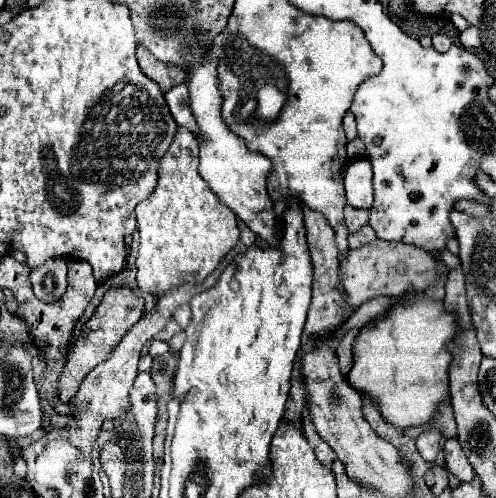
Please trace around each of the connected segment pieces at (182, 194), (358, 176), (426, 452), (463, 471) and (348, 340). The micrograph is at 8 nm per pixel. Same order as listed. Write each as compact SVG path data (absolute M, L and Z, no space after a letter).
M177 128L175 140L161 160L155 192L137 204L141 246L137 256L137 284L143 292L161 298L171 288L203 282L237 244L235 212L221 204L199 174L199 142L187 128Z
M367 158L351 162L345 170L345 192L347 202L353 208L371 208L374 201L373 168Z
M429 430L423 432L417 438L417 450L427 462L435 462L437 452L439 452L439 442L441 442L441 432L439 430Z
M455 438L445 442L443 452L445 452L445 468L449 470L449 474L453 474L459 482L471 482L475 478L475 472L467 456L463 456L463 450L459 448L459 442Z
M351 330L349 334L345 334L339 342L339 348L337 348L337 356L339 356L339 362L341 362L341 372L343 376L351 370L351 364L353 364L353 354L351 354L351 344L355 340L359 330Z

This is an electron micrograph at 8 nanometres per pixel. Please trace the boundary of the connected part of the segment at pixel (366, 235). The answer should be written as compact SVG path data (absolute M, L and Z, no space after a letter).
M365 224L361 230L357 230L355 234L349 234L349 248L359 248L359 246L363 246L363 244L369 244L369 242L373 242L377 236L375 236L375 230L369 226L369 224Z

